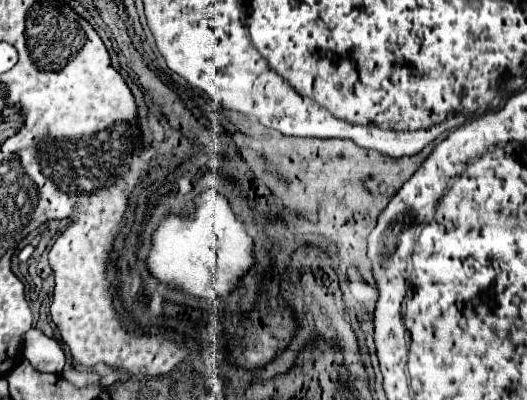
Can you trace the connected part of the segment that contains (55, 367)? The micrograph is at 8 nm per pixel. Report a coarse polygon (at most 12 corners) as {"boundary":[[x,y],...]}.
{"boundary":[[31,329],[23,355],[41,373],[61,373],[65,351]]}

